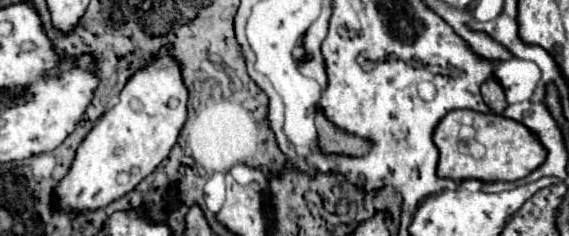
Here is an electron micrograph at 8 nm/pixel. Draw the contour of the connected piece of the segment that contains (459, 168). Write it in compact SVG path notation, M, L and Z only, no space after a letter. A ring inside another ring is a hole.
M450 111L434 129L434 145L438 147L440 159L438 159L438 169L436 175L442 179L452 179L452 181L466 181L466 179L478 179L478 181L516 181L526 177L534 167L542 163L546 157L546 151L538 147L538 139L526 131L520 123L506 119L502 115L492 115L492 113L478 113L478 111ZM460 125L472 125L478 131L478 141L486 147L486 155L482 159L472 159L468 155L458 153L458 129Z

